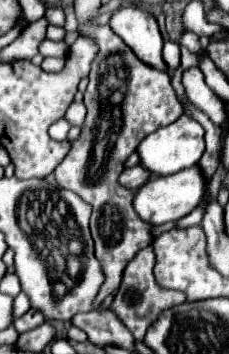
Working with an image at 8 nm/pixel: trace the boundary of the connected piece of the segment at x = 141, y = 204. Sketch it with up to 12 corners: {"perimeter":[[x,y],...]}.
{"perimeter":[[198,166],[152,176],[134,192],[134,210],[158,226],[200,204]]}

